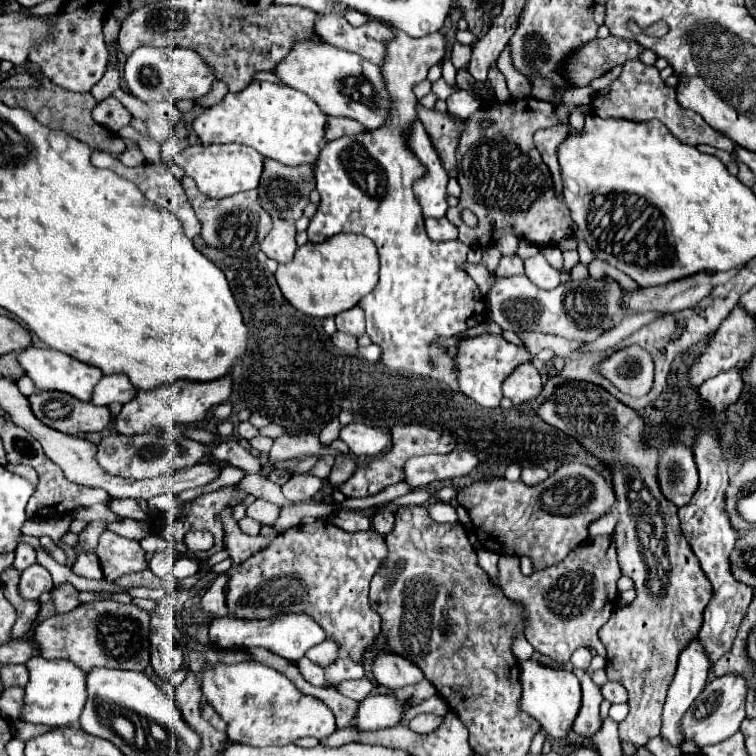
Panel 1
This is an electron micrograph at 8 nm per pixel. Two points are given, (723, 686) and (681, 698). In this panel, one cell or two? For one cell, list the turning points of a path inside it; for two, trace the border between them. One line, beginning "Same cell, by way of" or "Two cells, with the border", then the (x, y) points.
Two cells, with the border (683, 742), (679, 732), (680, 721), (683, 719), (684, 713), (690, 708), (690, 705), (696, 700), (696, 697), (702, 693), (707, 682)

